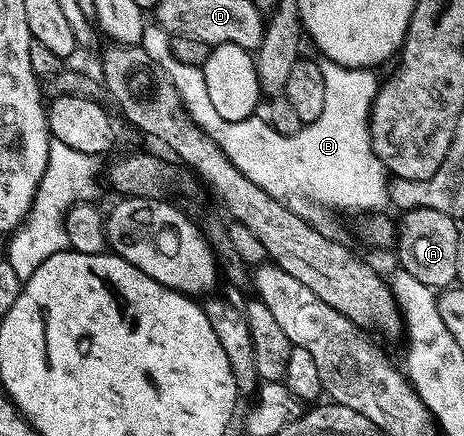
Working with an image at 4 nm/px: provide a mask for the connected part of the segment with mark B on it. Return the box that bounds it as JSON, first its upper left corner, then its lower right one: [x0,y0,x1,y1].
[142,22,390,225]

